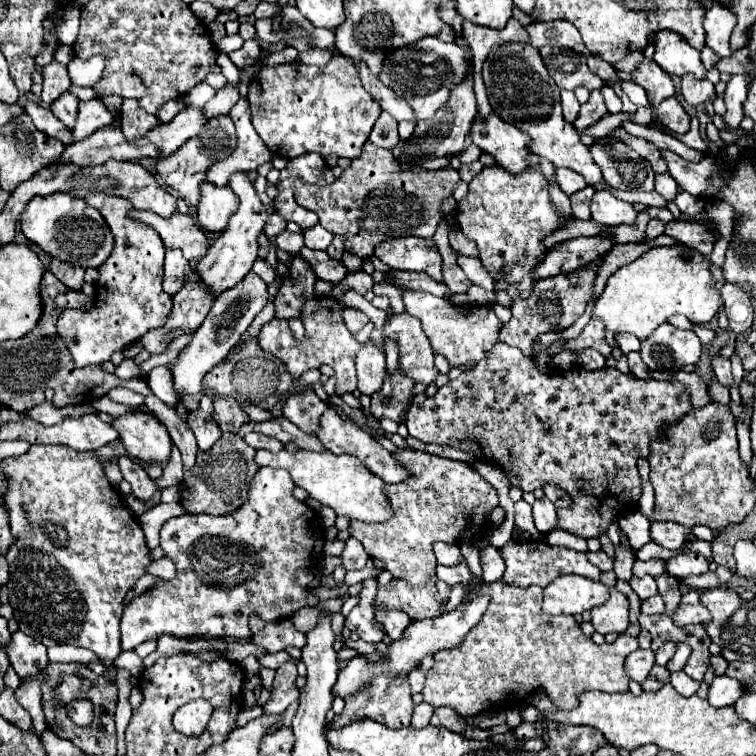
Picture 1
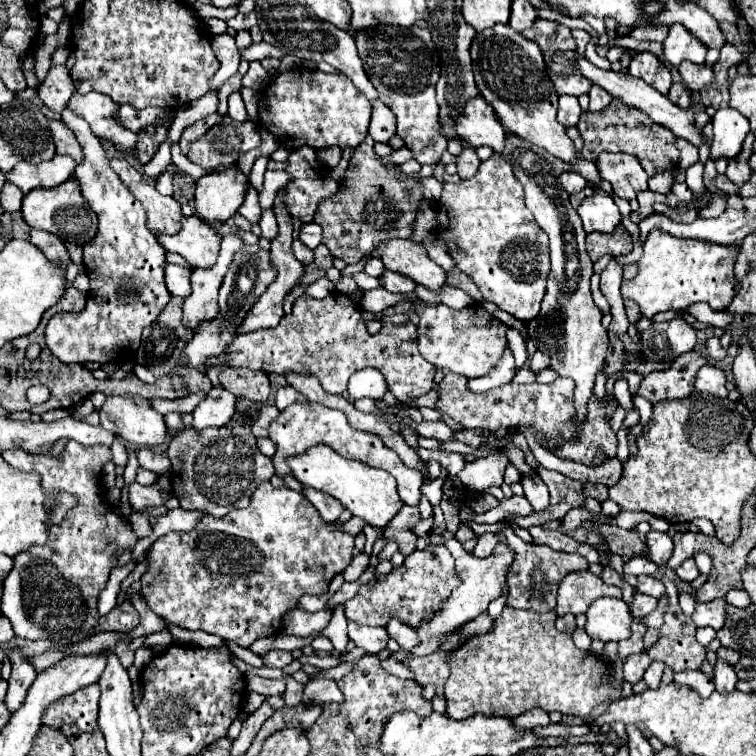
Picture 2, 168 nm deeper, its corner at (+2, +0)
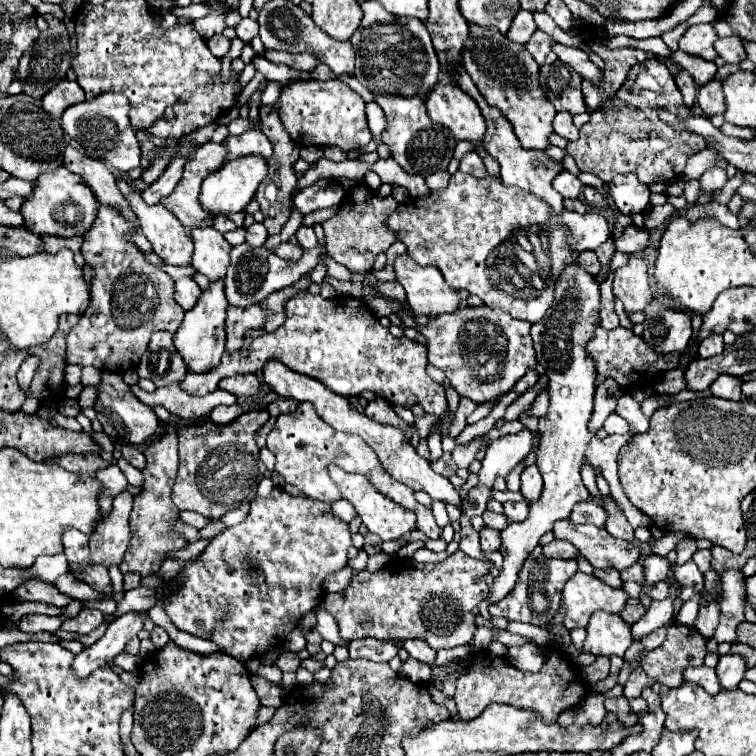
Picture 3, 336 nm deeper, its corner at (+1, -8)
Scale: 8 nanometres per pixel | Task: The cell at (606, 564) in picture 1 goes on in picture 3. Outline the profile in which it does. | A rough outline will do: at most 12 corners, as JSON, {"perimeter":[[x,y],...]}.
{"perimeter":[[554,538],[542,546],[546,558],[576,558],[570,542]]}

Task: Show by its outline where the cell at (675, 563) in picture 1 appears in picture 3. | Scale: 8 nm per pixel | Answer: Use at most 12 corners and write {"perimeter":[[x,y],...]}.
{"perimeter":[[692,560],[674,566],[680,586],[704,590],[702,572]]}

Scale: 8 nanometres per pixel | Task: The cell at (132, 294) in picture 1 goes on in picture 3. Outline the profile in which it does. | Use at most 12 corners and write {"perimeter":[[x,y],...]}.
{"perimeter":[[100,206],[82,254],[92,302],[66,362],[124,374],[184,310],[174,280]]}

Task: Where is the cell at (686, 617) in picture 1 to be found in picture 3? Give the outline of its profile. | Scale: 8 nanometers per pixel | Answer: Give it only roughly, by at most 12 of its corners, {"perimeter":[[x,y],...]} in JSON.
{"perimeter":[[724,570],[716,642],[736,642],[744,622],[742,572]]}

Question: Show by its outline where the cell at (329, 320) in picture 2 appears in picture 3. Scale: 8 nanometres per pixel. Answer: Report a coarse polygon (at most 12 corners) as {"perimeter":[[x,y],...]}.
{"perimeter":[[298,292],[284,324],[186,374],[192,396],[268,360],[344,398],[446,412],[426,346],[362,300]]}

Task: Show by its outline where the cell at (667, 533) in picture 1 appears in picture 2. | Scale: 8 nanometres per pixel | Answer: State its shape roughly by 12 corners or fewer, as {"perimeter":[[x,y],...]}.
{"perimeter":[[667,532],[647,534],[649,560],[665,564],[673,552]]}

